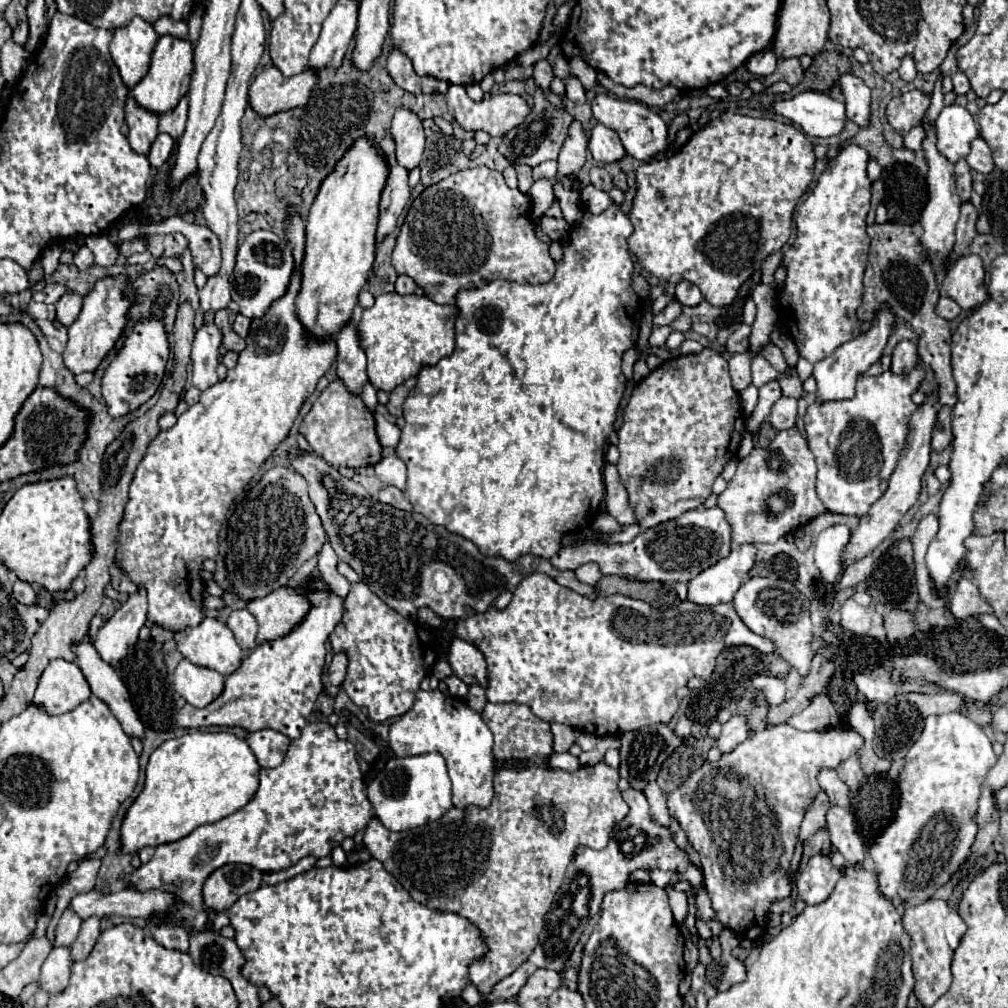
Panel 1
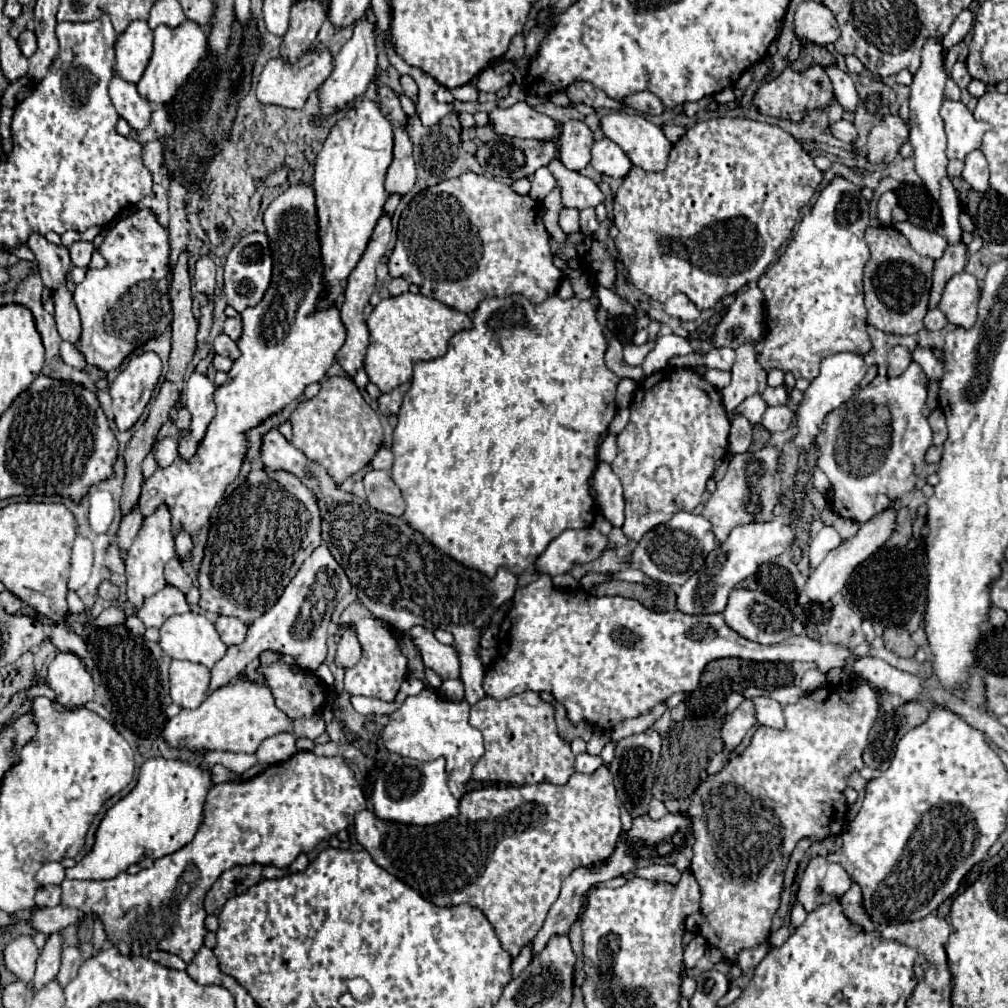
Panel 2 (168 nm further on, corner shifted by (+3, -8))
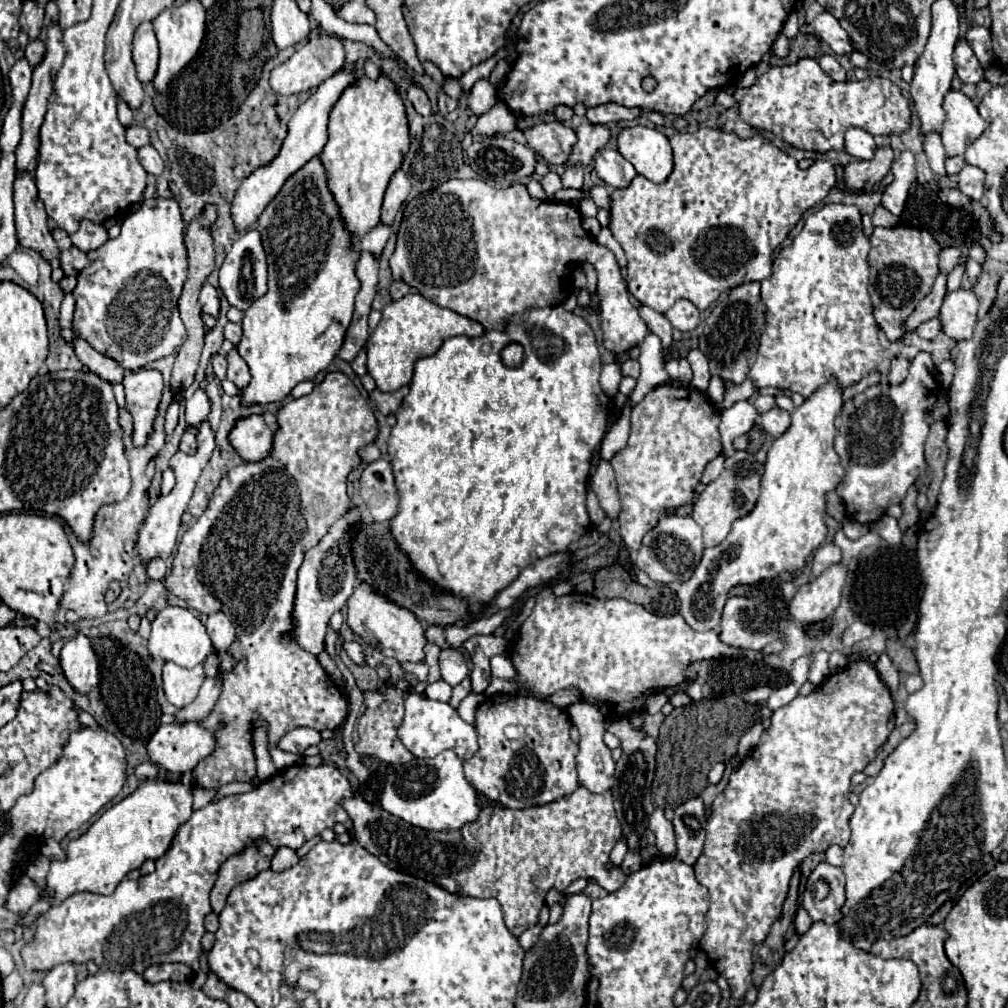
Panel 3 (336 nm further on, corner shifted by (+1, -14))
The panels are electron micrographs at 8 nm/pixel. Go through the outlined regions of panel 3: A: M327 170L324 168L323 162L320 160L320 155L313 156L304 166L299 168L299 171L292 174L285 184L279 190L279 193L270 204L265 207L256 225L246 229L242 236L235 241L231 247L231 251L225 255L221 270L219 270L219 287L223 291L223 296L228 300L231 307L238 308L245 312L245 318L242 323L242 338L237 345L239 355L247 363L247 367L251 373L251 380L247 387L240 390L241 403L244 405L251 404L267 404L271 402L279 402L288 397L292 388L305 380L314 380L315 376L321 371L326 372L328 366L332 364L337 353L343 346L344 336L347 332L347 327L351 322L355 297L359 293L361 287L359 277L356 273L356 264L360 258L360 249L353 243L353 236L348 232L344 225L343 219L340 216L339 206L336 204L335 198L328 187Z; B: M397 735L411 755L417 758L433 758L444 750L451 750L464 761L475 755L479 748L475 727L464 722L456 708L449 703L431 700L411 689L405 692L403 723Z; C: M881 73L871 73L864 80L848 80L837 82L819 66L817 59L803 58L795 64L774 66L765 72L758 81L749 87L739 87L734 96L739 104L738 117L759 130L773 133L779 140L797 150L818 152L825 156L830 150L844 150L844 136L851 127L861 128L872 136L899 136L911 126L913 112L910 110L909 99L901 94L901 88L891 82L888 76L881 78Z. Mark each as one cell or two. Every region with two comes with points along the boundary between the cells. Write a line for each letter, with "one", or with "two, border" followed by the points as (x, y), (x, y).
A: two, border (255, 226), (261, 238), (266, 258), (267, 290), (244, 311)
B: one
C: one

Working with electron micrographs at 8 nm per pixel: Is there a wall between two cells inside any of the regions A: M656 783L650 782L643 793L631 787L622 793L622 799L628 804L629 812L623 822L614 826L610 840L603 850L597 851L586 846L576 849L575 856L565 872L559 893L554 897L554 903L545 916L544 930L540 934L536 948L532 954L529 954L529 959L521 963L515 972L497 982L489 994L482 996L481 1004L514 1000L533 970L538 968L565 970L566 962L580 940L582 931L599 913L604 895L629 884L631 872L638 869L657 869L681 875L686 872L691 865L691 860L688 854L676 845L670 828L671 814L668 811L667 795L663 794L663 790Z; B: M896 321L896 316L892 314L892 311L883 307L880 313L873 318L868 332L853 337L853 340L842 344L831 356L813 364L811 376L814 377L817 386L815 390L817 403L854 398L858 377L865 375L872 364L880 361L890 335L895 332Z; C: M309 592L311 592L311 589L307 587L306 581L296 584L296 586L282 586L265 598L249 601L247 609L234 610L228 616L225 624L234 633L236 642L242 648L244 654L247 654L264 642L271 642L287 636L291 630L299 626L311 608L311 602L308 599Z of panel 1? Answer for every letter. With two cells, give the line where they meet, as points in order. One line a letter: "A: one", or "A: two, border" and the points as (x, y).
A: two, border (643, 792), (643, 796), (649, 806), (650, 815), (662, 825), (669, 827)
B: one
C: two, border (247, 608), (247, 611), (255, 619), (257, 625), (254, 638), (255, 646)

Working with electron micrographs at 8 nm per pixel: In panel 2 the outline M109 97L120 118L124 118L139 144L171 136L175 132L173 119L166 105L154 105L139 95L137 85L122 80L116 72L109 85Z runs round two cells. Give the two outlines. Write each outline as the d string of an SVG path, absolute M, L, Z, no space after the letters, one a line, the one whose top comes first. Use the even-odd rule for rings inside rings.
M116 72L109 85L109 97L120 118L124 118L133 134L149 126L154 107L139 95L137 85L122 80Z
M154 105L153 107L154 112L150 118L149 126L133 134L134 139L137 139L139 144L145 145L152 140L171 136L175 132L173 119L170 117L170 111L166 109L166 105Z

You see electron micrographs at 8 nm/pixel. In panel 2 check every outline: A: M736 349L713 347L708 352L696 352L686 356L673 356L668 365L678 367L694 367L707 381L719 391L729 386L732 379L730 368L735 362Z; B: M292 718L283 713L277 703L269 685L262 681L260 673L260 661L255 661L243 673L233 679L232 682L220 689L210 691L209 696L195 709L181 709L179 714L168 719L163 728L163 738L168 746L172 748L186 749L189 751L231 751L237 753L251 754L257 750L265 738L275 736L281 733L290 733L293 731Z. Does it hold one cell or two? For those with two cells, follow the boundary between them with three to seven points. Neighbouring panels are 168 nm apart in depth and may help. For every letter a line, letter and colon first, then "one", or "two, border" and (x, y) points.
A: two, border (694, 367), (702, 365), (729, 371)
B: one

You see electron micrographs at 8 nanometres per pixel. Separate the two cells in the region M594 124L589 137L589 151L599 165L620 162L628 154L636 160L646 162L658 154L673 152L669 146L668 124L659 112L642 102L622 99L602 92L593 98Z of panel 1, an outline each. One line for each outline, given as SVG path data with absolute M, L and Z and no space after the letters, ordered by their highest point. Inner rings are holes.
M602 92L593 98L592 112L594 122L608 126L618 134L624 149L629 156L646 162L655 159L658 154L673 152L669 146L668 124L660 117L659 112L651 109L642 102L622 99L610 93Z
M597 122L592 125L588 146L599 165L620 162L627 155L618 134Z

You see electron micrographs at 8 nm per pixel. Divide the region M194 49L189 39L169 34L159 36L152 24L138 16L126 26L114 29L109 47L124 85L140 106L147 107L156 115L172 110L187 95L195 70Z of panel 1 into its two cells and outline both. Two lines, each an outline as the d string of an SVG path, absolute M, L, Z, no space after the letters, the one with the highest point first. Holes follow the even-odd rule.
M135 16L129 24L115 28L109 47L114 64L129 90L148 73L159 35L153 25Z
M169 34L159 36L152 52L148 73L130 90L136 102L156 115L172 110L189 91L195 70L194 49L189 39L176 38Z

